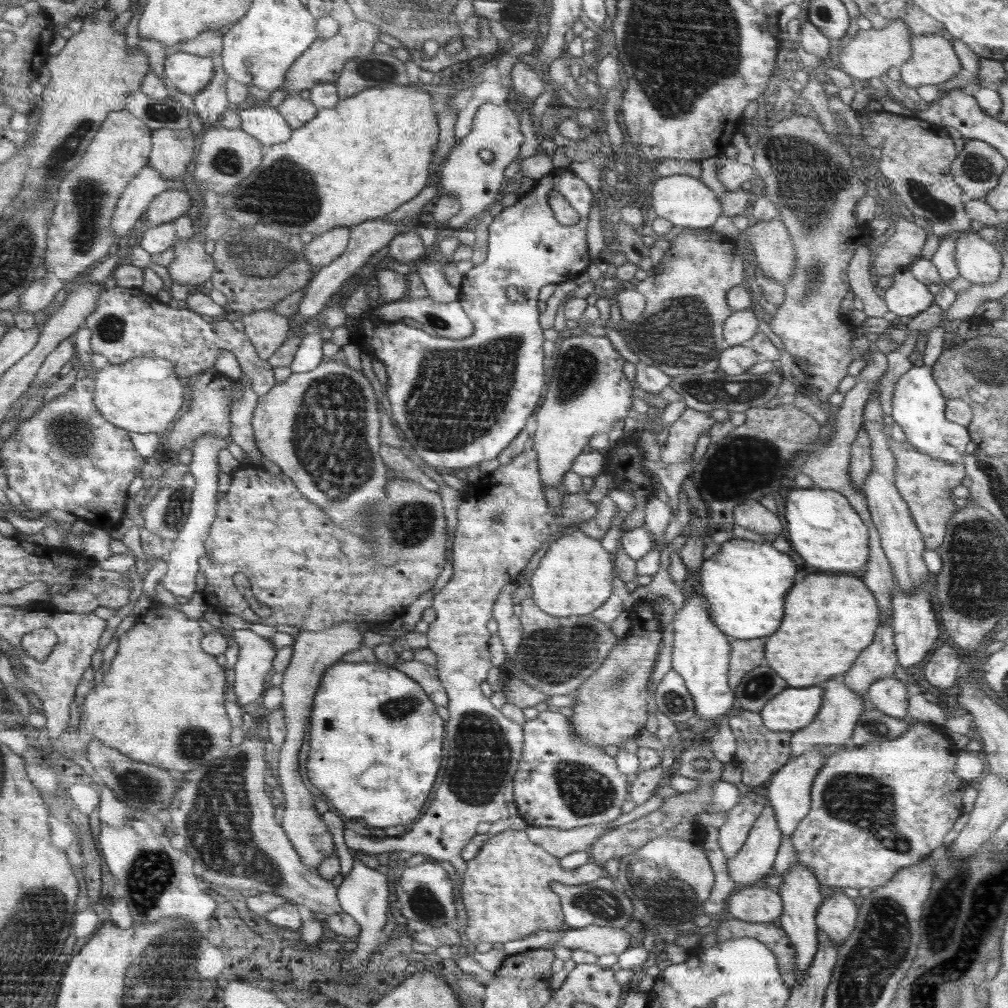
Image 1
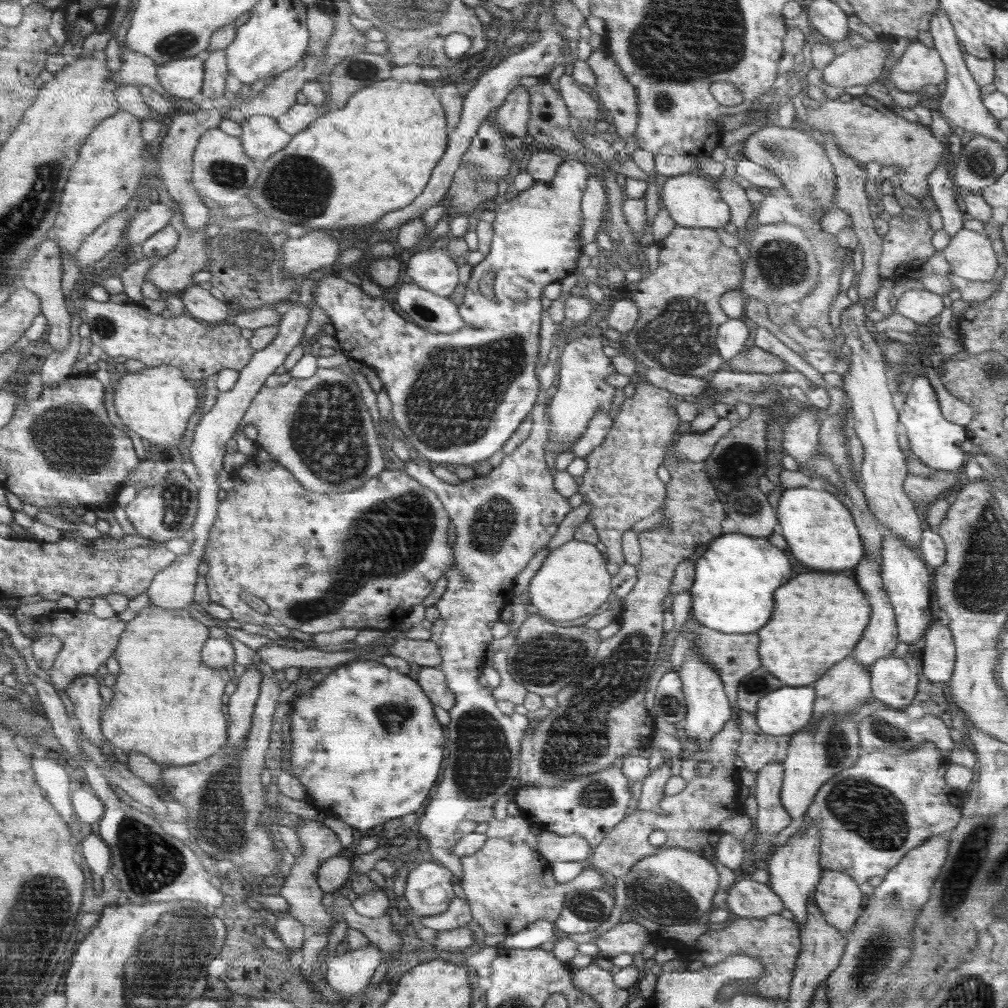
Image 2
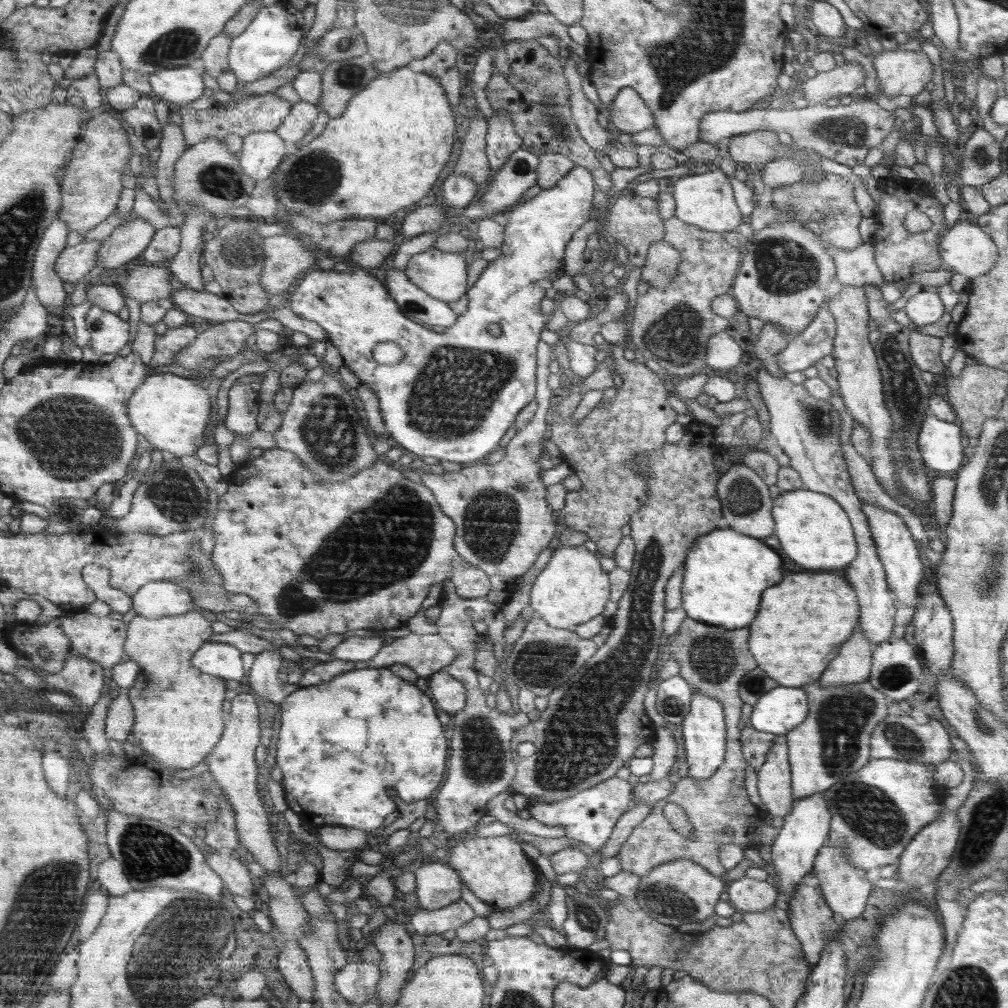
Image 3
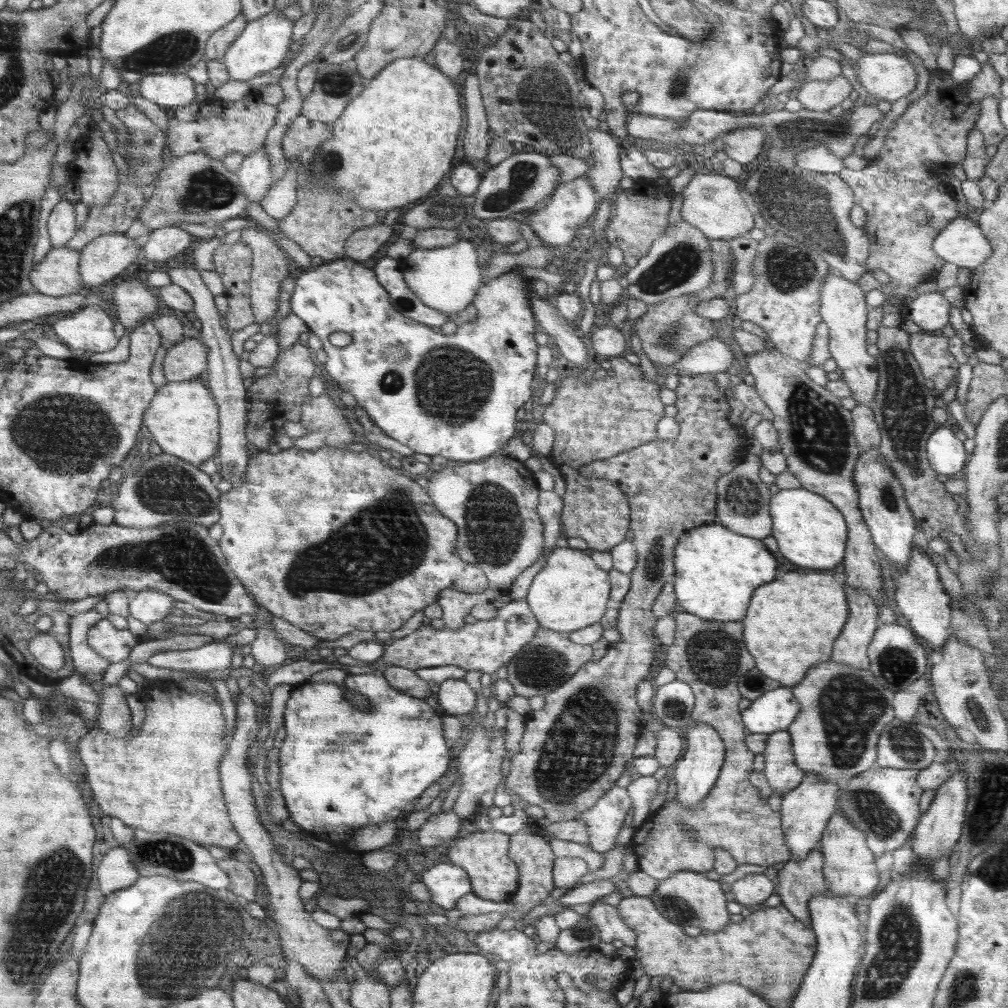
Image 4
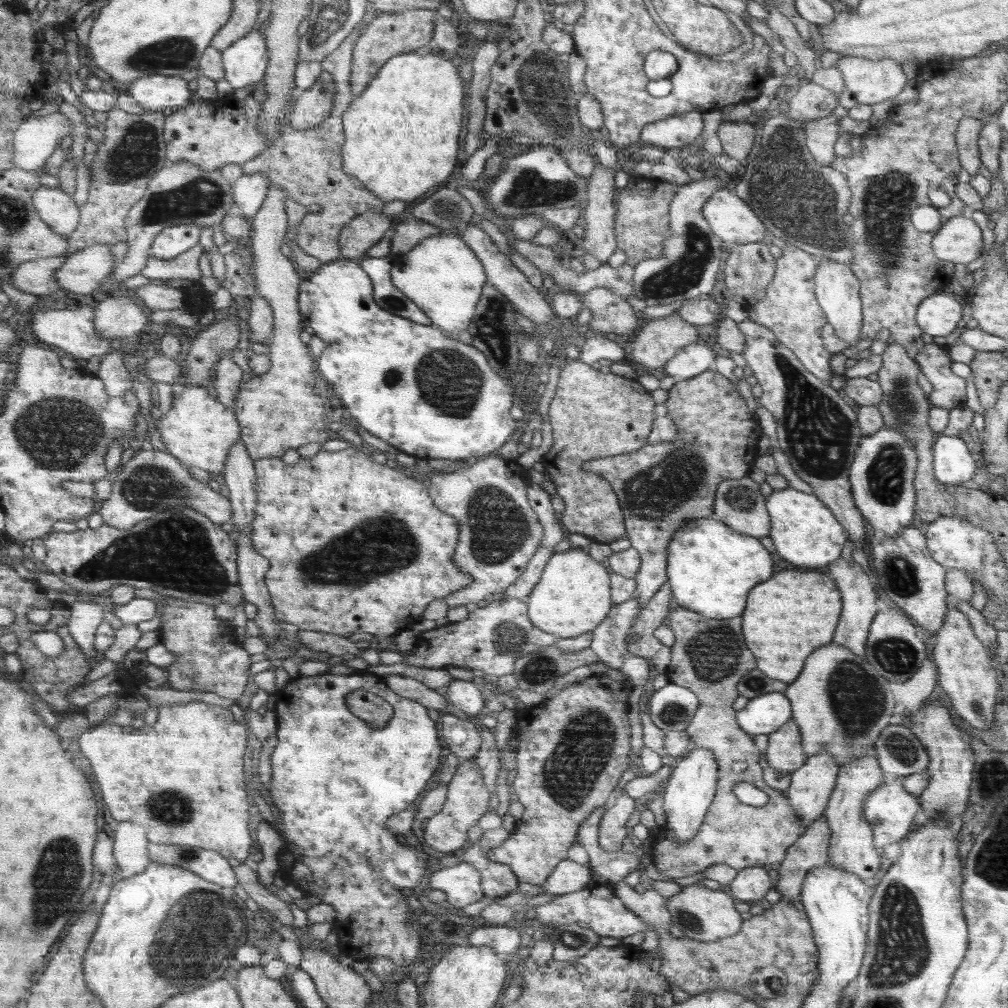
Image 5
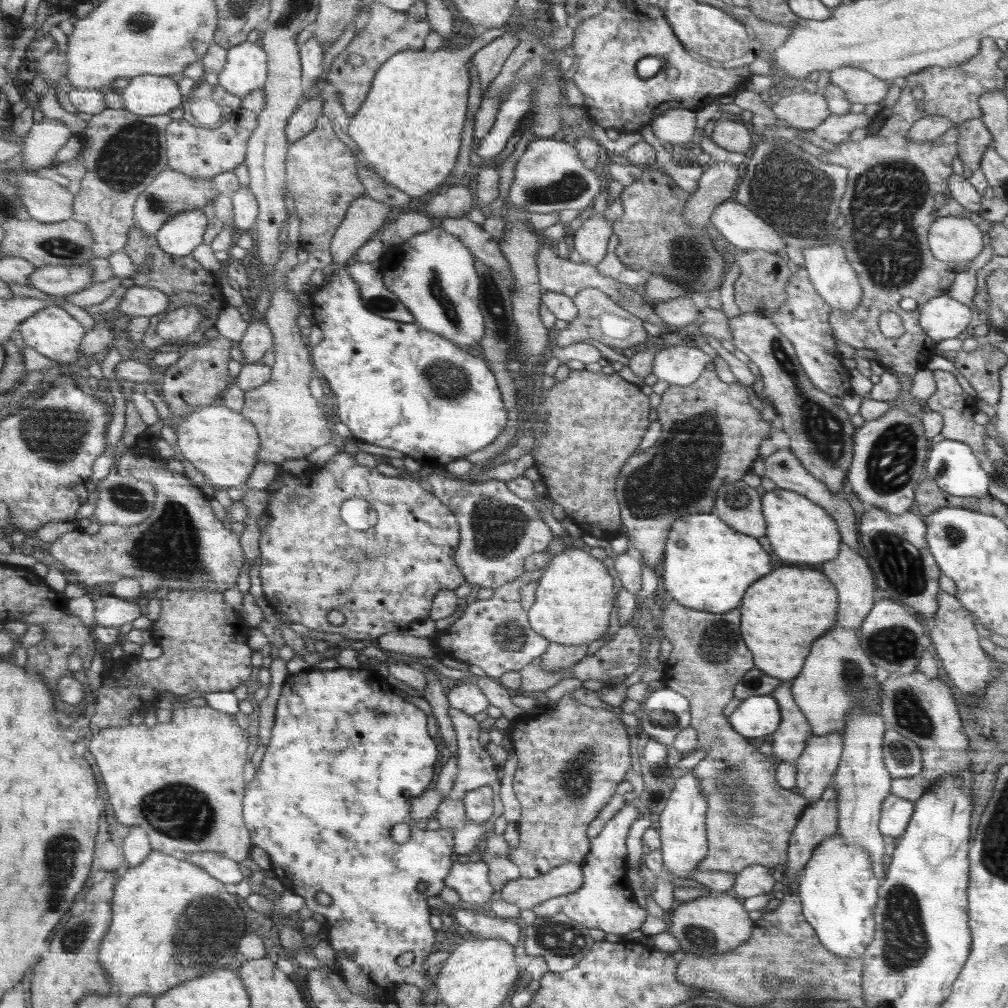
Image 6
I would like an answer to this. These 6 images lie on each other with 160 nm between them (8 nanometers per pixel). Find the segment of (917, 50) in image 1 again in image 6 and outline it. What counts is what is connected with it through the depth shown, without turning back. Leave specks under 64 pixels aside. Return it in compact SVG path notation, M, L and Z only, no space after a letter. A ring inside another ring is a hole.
M841 66L829 71L831 84L839 86L845 97L854 104L881 104L890 83L855 66Z

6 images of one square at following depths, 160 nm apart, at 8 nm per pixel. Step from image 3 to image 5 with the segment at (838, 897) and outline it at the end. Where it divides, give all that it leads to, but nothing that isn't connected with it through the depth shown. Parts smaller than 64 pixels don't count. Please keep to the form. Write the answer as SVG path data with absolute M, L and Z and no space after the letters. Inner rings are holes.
M866 753L840 767L836 788L829 798L825 818L830 831L833 832L829 843L829 862L833 867L844 869L848 874L856 874L860 882L873 881L878 874L881 857L873 844L873 832L866 818L862 816L862 808L868 795L878 788L887 776L880 768L877 754Z

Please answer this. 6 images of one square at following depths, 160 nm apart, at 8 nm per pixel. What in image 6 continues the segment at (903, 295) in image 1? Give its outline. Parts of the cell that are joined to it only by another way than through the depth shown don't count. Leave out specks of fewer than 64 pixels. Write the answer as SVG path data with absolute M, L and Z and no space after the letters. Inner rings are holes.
M948 294L931 298L919 311L920 326L931 342L937 344L942 340L957 338L967 330L972 320L970 306Z

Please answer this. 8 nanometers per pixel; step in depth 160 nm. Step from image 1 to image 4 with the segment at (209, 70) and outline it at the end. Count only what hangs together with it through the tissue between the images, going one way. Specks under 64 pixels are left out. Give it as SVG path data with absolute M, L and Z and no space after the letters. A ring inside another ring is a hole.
M160 73L145 76L140 81L140 94L163 108L193 104L194 82L186 73Z

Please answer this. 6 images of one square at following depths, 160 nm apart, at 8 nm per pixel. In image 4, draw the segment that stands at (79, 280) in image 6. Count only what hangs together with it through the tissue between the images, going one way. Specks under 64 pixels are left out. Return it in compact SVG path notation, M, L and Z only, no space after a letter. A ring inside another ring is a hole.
M105 234L89 242L80 250L78 272L83 286L96 290L100 284L119 276L136 260L142 248L138 242L144 240L145 237L128 239L124 234Z

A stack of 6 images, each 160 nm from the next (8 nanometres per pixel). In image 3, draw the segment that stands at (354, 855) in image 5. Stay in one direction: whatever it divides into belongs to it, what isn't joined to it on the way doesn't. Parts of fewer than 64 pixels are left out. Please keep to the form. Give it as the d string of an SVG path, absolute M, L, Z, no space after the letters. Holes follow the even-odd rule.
M386 667L363 668L341 673L328 682L324 681L319 685L301 687L295 690L280 704L282 720L278 742L276 743L276 760L283 772L283 791L286 794L287 805L312 831L324 826L352 827L368 832L373 831L374 828L382 826L384 818L390 812L396 810L396 802L390 798L388 790L392 790L394 796L398 796L402 802L414 802L414 800L428 798L436 790L440 780L444 778L444 762L446 762L446 756L448 756L448 752L446 752L448 742L446 742L444 732L440 728L440 722L438 722L436 708L434 708L432 700L428 696L424 696L414 686L414 683L410 683L400 675L394 674Z

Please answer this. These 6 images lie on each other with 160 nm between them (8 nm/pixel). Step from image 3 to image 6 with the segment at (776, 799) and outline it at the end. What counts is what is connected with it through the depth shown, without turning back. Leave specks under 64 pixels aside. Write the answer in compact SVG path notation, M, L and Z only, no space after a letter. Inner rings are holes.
M781 681L770 694L781 707L782 720L769 738L772 740L773 754L784 762L794 763L805 752L806 742L813 736L813 726L793 697L792 682Z

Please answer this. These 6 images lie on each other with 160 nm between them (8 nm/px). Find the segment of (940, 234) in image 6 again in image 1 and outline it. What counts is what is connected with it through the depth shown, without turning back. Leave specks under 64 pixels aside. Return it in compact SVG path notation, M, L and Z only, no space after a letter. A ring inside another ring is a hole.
M972 230L960 233L955 240L955 247L959 276L972 284L990 284L1004 273L1005 258L994 244Z

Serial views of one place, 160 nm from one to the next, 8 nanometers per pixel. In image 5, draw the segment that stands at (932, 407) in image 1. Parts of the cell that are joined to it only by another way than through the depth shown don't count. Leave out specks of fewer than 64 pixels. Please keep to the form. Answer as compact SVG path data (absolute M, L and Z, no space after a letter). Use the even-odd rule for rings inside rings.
M939 434L931 449L936 481L948 487L977 483L976 462L960 437Z

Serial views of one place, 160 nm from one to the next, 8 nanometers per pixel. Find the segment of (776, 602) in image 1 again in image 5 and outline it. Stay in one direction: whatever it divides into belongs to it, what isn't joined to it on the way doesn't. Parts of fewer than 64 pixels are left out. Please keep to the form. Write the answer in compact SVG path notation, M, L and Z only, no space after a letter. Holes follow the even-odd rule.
M716 518L686 522L669 542L668 551L667 583L676 604L710 619L740 616L748 592L774 574L770 552L756 538L744 536Z

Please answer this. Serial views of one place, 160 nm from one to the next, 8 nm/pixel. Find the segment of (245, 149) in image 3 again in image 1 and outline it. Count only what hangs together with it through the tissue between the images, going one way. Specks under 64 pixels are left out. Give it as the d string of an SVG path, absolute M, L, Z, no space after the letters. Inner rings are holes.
M254 105L252 108L237 110L241 118L241 129L261 140L266 149L272 145L287 142L292 137L292 128L276 107Z

